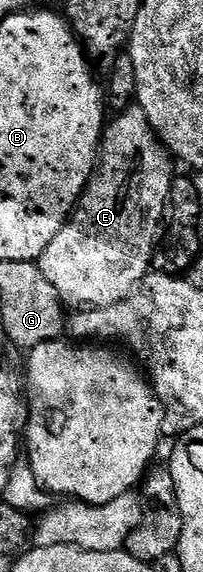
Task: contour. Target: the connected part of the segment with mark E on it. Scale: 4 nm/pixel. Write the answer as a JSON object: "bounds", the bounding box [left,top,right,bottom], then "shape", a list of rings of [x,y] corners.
{"bounds":[36,105,175,308],"shape":[[[130,105],[116,117],[103,131],[97,164],[85,193],[74,206],[68,222],[55,236],[55,240],[47,244],[36,261],[43,276],[47,276],[55,292],[59,292],[61,301],[73,308],[119,304],[128,294],[133,293],[146,274],[150,273],[155,247],[159,242],[159,231],[167,214],[169,193],[175,177],[174,159],[157,139],[157,134],[140,106]]]}

